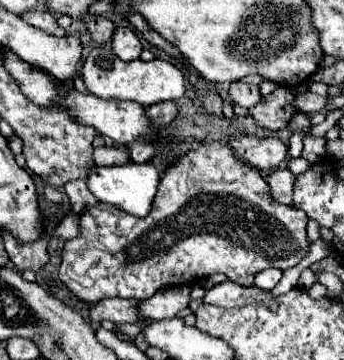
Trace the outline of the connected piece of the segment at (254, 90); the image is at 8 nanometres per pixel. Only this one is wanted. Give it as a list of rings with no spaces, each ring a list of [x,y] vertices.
[[[235,81],[235,83],[231,83],[229,97],[231,97],[233,103],[239,103],[239,105],[243,105],[243,107],[253,107],[253,105],[261,99],[259,85],[251,85],[251,83]]]

